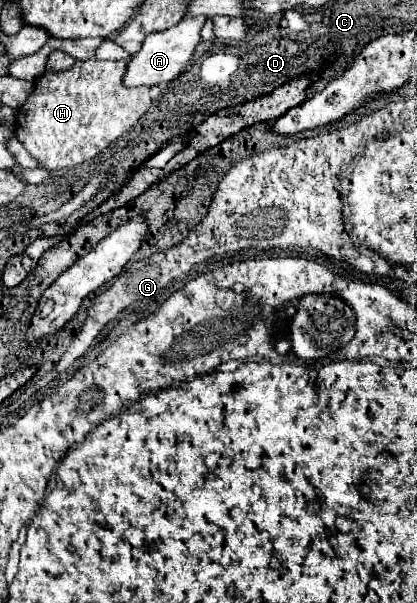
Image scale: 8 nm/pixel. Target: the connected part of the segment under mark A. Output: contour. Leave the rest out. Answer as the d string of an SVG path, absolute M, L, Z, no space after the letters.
M185 16L177 26L163 30L163 32L153 32L145 38L143 48L131 58L131 64L127 64L127 72L123 76L123 84L127 88L135 86L159 86L175 80L181 72L181 66L189 62L189 58L195 52L195 46L199 44L201 28L205 24L205 16Z

